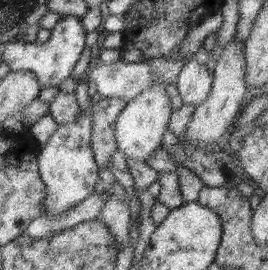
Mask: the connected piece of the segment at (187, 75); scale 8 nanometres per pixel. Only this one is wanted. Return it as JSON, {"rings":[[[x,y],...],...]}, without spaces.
{"rings":[[[191,59],[183,65],[176,84],[183,104],[197,107],[212,90],[213,73],[211,66],[205,66]]]}

